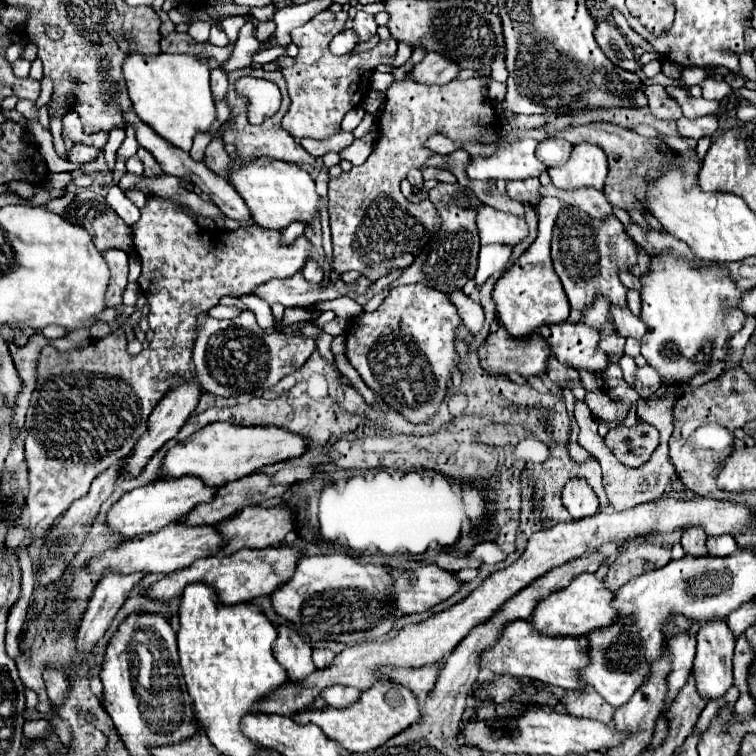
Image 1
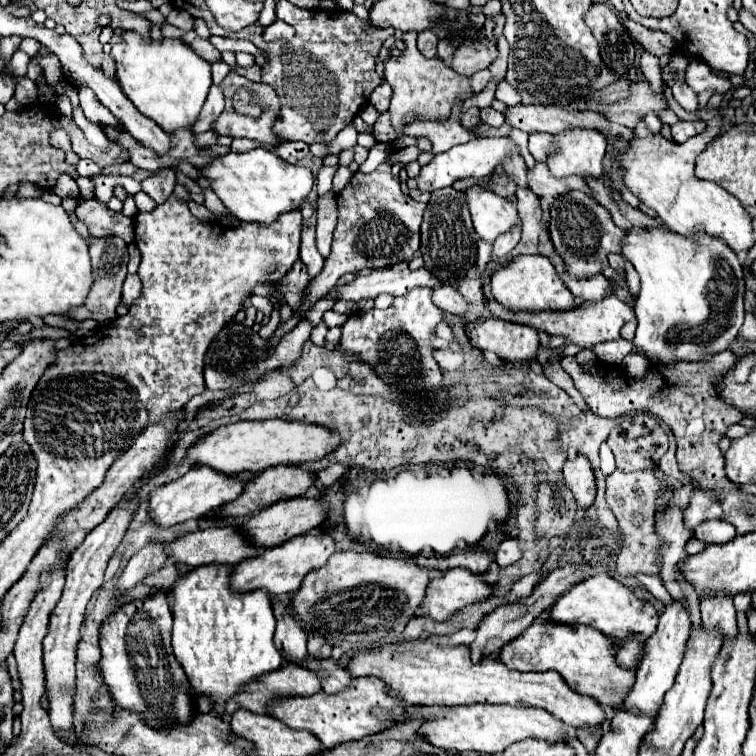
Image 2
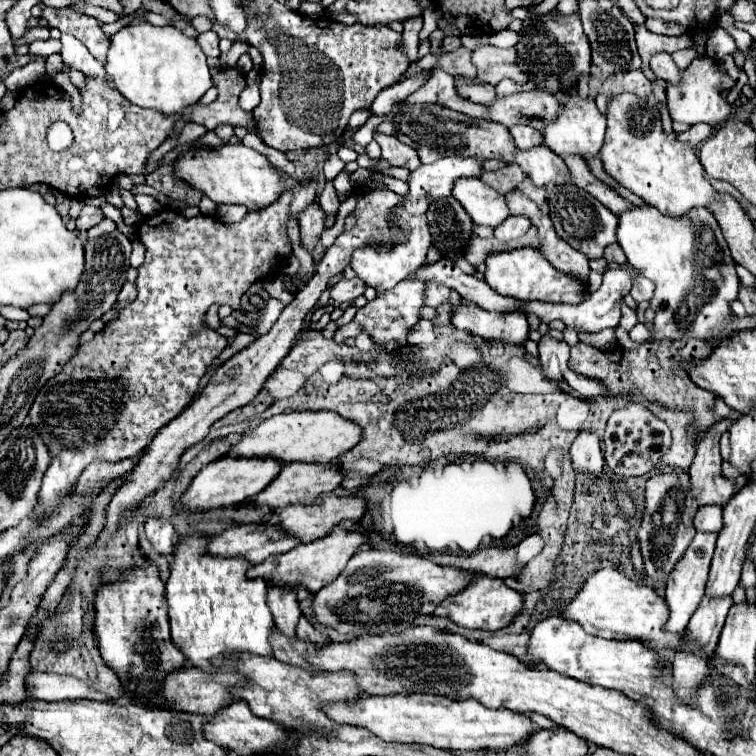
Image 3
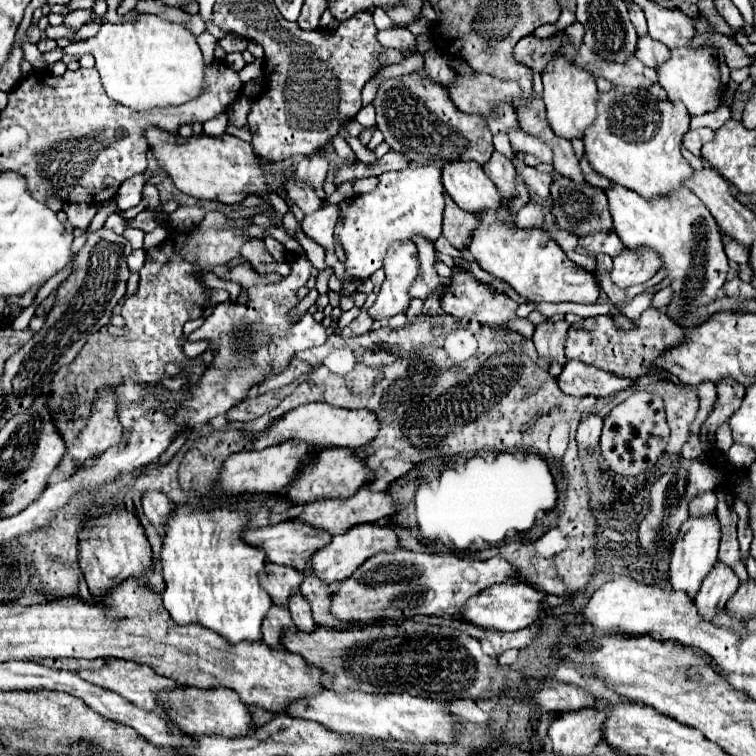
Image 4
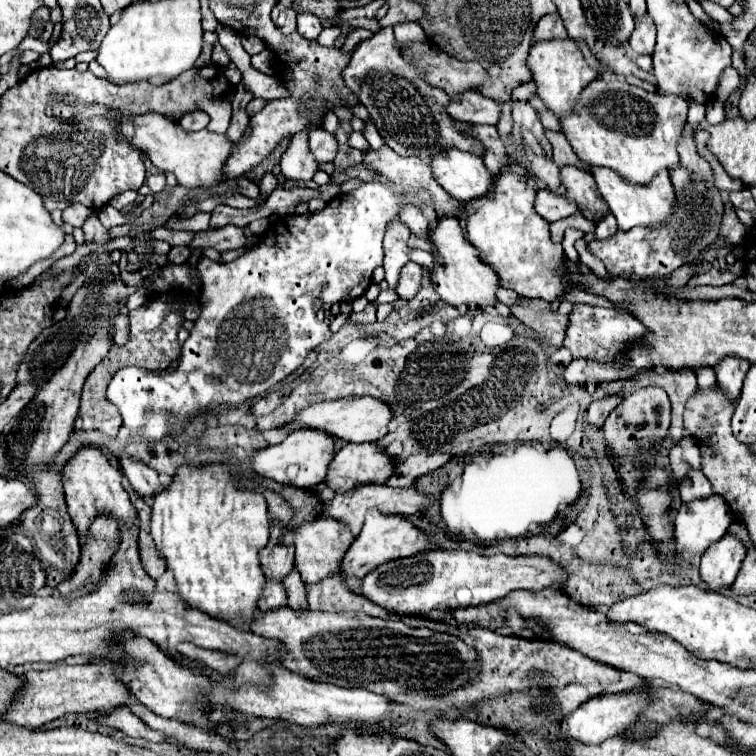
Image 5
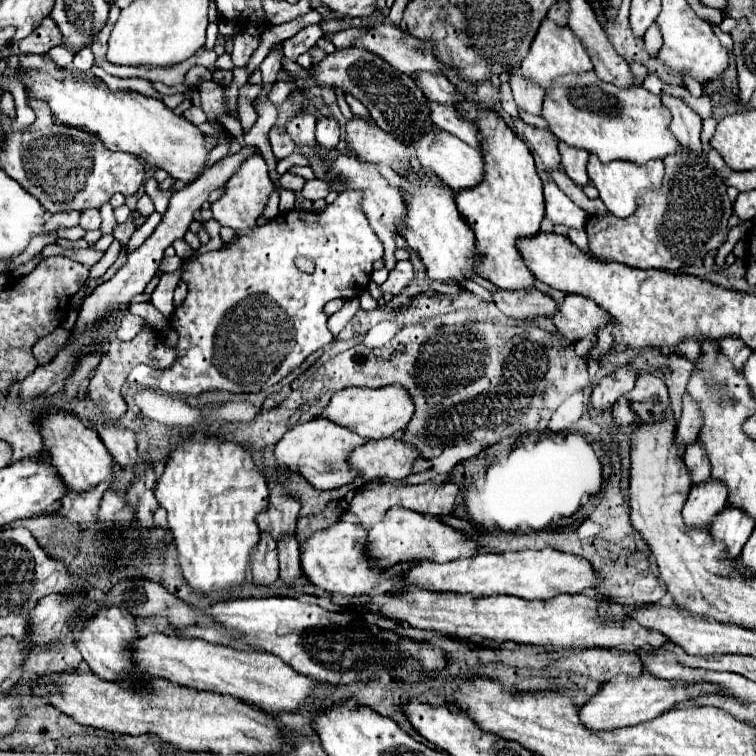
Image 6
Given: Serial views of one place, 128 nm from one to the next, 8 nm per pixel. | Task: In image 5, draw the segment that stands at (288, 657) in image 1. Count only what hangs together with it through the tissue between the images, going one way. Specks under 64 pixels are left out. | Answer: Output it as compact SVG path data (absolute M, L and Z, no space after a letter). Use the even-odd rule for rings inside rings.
M274 522L270 540L264 550L260 550L260 562L264 576L270 580L284 580L284 576L292 570L294 566L294 552L286 544L280 544L280 536L288 532L286 526Z

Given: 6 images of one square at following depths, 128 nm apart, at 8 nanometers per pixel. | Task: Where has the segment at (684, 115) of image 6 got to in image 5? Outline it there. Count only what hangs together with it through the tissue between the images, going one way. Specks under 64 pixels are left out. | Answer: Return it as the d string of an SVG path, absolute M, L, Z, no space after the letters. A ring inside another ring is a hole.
M686 122L682 128L682 136L680 136L680 146L678 146L678 154L680 154L680 164L686 166L692 174L704 178L706 182L712 182L712 170L710 164L696 152L696 142L694 142L694 130L690 128L690 124Z

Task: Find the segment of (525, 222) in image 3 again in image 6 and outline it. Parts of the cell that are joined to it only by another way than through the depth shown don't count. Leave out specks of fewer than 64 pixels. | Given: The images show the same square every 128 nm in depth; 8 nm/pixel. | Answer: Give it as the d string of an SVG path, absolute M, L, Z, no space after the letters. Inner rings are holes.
M552 180L544 184L544 198L546 198L546 216L554 224L572 226L578 230L584 230L586 226L586 212L578 208Z

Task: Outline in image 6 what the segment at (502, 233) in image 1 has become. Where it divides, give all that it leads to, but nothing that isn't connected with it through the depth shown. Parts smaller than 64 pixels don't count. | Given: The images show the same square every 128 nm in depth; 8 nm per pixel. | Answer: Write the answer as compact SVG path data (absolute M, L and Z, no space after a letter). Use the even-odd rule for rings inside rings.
M440 128L440 132L428 132L428 136L422 136L414 144L414 150L416 150L416 158L420 160L422 168L426 168L428 172L436 172L436 176L442 182L446 182L454 192L480 184L480 180L484 176L482 154L478 150L470 148L468 144L464 144L460 138L452 136L450 132L444 132L442 128Z

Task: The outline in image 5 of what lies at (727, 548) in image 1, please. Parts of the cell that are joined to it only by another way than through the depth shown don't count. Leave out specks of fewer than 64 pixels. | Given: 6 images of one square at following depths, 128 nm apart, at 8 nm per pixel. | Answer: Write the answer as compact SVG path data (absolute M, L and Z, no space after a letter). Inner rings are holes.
M688 472L688 480L684 480L684 484L680 484L678 490L682 502L712 496L712 486L708 484L708 478L702 472Z

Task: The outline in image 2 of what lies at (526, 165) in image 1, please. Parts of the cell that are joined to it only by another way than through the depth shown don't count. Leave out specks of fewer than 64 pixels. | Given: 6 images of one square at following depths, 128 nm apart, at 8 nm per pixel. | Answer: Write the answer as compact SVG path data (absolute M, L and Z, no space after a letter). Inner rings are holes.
M476 138L476 140L470 140L466 144L454 146L448 152L436 154L426 166L422 166L420 174L416 176L418 190L420 192L436 192L436 190L442 190L442 188L452 186L456 180L464 180L464 178L476 178L476 180L478 178L486 178L516 148L518 146L510 138Z

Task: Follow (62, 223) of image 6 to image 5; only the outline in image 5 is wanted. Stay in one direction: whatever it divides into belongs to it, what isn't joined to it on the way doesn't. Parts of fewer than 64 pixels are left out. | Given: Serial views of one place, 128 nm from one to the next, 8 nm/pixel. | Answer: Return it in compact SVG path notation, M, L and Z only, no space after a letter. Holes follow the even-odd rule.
M72 204L72 206L68 206L66 210L64 210L64 222L66 224L70 224L70 226L82 226L84 224L84 220L88 218L92 214L92 210L88 210L88 208L84 208L82 204Z

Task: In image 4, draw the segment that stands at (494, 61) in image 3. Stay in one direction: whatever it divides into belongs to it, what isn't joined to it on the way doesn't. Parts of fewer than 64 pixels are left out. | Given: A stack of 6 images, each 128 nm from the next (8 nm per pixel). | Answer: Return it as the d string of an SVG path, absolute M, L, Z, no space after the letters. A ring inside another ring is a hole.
M560 32L550 38L536 38L534 34L524 36L514 48L516 60L528 64L534 72L542 72L546 64L556 56L556 48L560 48L560 40L556 40L558 34Z

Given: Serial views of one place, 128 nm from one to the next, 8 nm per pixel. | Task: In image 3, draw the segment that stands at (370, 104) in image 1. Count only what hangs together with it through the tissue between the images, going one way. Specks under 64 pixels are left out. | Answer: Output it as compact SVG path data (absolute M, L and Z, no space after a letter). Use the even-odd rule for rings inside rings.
M414 76L414 78L408 78L408 80L398 82L398 84L390 86L390 88L384 88L384 90L376 96L376 100L374 100L374 104L372 104L374 116L380 118L380 116L388 114L388 112L392 110L392 106L394 106L398 100L410 96L410 94L416 92L422 84L426 84L426 80L420 80L418 76Z

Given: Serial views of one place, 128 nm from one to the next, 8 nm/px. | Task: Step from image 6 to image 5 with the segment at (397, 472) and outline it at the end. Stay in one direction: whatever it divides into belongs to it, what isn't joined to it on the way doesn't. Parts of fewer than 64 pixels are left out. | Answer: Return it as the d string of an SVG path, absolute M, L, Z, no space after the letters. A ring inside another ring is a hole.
M366 442L366 444L346 444L344 448L338 450L334 460L330 462L326 484L334 492L346 492L356 486L364 484L384 484L390 476L394 474L394 458L376 442Z

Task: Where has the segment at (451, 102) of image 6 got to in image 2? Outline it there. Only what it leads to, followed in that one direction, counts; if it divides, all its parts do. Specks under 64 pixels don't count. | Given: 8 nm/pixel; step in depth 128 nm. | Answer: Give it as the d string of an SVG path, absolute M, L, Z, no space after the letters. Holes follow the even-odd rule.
M532 132L528 134L528 150L536 160L546 162L548 160L548 148L552 146L552 136L544 132Z

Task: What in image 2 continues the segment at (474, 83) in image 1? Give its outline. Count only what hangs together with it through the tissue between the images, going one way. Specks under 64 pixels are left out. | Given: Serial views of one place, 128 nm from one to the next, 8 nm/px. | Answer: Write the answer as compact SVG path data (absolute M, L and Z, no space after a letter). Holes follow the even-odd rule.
M406 32L402 36L406 48L400 56L392 56L386 62L386 82L392 84L394 88L394 96L392 96L392 104L390 104L390 116L392 116L392 126L402 132L404 124L402 118L408 112L418 112L420 118L418 120L436 120L442 122L450 116L452 106L458 98L466 98L468 88L470 88L470 80L466 76L456 74L454 70L450 70L440 58L424 58L418 48L416 48L416 32ZM382 162L372 174L362 174L356 172L350 180L350 184L338 194L338 224L334 230L334 242L332 242L332 252L324 262L324 268L320 272L320 276L314 276L308 284L308 296L302 296L302 304L300 308L284 322L276 328L276 332L272 334L272 340L280 340L280 336L284 336L284 332L290 332L304 316L304 312L308 308L312 308L322 296L328 294L328 290L336 284L336 280L348 272L354 270L378 270L378 268L388 268L388 266L396 266L402 264L406 260L412 260L414 254L420 248L420 224L422 224L422 214L424 214L426 204L422 202L414 202L412 198L408 198L402 190L400 190L400 182L392 176L388 162Z

